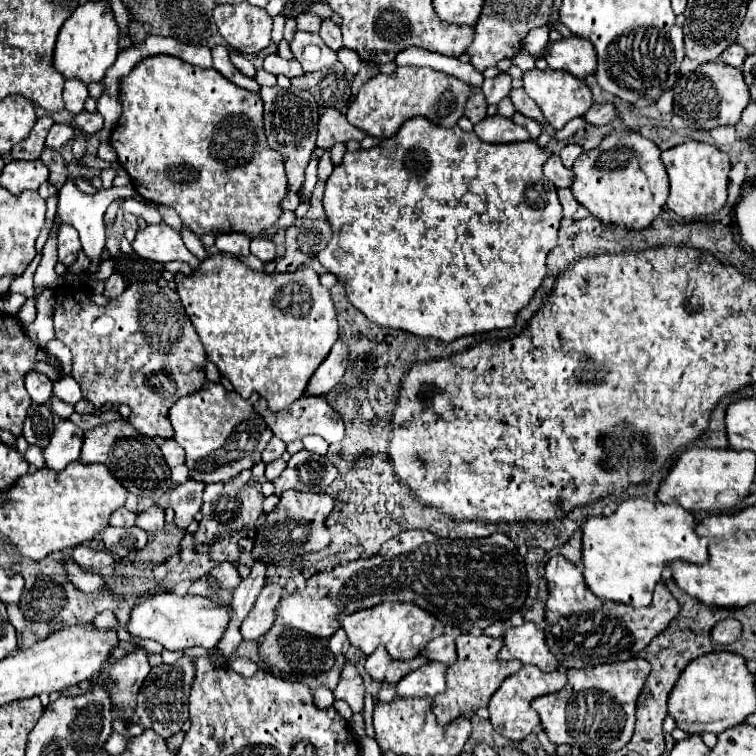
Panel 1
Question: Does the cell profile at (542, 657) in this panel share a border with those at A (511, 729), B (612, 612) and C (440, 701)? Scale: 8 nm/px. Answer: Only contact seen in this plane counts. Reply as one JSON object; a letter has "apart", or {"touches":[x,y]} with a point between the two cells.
{"A":{"touches":[541,669]},"B":{"touches":[549,648]},"C":{"touches":[506,660]}}

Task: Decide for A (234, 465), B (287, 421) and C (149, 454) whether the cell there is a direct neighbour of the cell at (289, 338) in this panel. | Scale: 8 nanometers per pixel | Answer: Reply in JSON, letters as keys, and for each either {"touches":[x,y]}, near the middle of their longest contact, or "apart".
{"A":{"touches":[240,395]},"B":{"touches":[280,409]},"C":"apart"}

